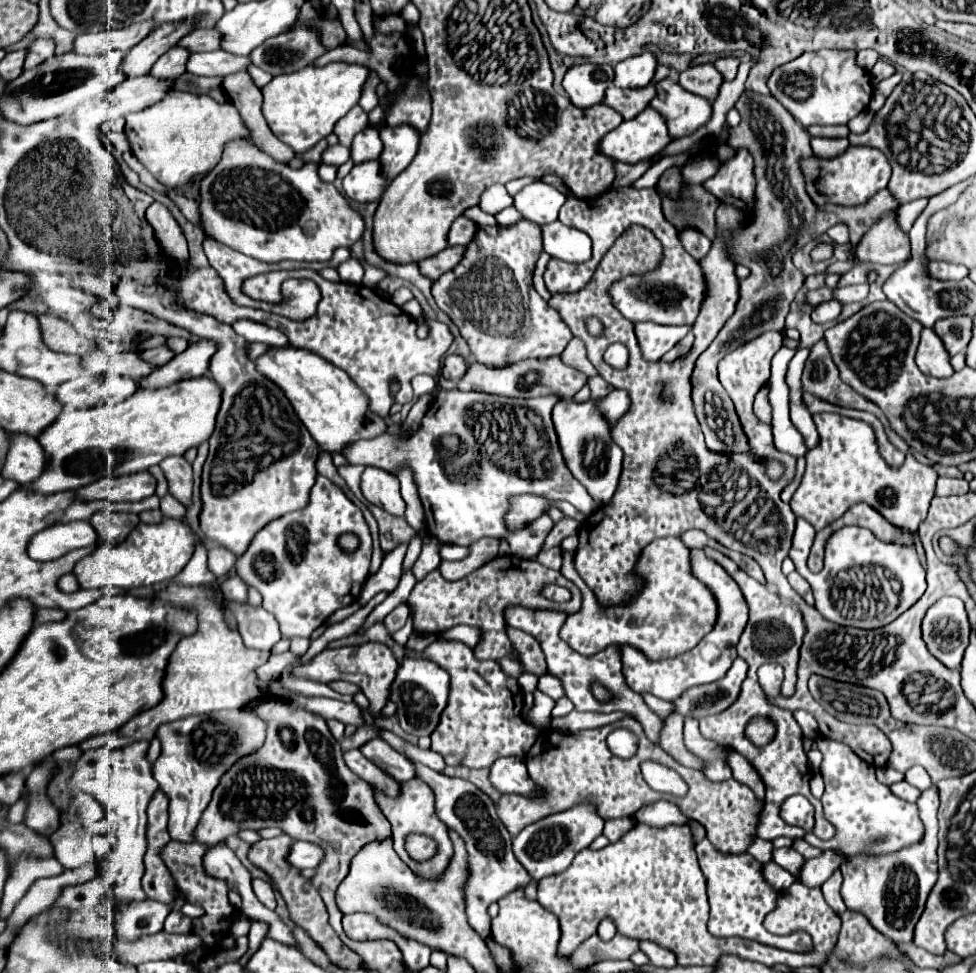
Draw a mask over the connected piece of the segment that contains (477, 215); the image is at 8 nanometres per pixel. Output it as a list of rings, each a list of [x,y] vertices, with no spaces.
[[[474,206],[474,210],[468,210],[464,216],[474,218],[474,220],[476,220],[480,226],[486,226],[486,222],[496,222],[496,218],[494,218],[494,216],[490,216],[490,214],[482,212],[478,206]]]

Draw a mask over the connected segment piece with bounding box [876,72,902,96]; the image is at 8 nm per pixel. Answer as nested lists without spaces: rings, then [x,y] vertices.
[[[896,72],[896,74],[892,74],[890,78],[886,78],[886,80],[878,82],[878,84],[876,84],[876,90],[878,90],[882,96],[888,96],[888,94],[894,90],[894,86],[900,82],[900,78],[902,78],[902,74],[900,74],[900,72]]]

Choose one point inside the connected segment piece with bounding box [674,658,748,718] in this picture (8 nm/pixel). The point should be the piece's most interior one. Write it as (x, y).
(704, 700)

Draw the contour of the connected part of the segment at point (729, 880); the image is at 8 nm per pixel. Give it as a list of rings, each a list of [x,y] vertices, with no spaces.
[[[708,838],[700,840],[696,844],[698,862],[706,876],[708,886],[708,900],[710,900],[710,922],[708,930],[714,936],[740,936],[748,940],[756,940],[766,946],[774,946],[780,950],[790,952],[812,952],[812,939],[806,932],[798,931],[788,936],[776,936],[770,934],[764,928],[764,918],[770,910],[776,908],[780,892],[770,886],[762,874],[762,864],[755,860],[750,854],[725,855],[712,848]]]

